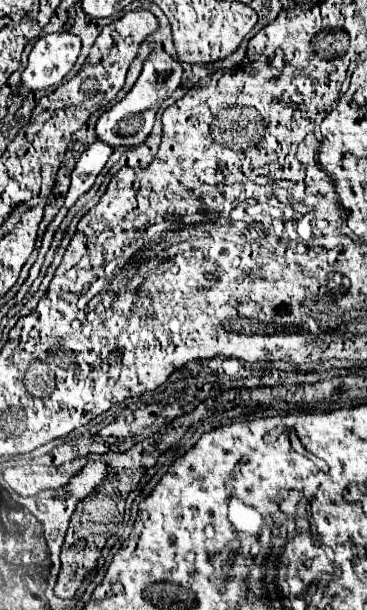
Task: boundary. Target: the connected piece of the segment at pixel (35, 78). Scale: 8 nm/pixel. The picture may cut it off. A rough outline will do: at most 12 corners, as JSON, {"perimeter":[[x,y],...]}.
{"perimeter":[[78,36],[34,44],[18,94],[60,84],[80,54]]}

